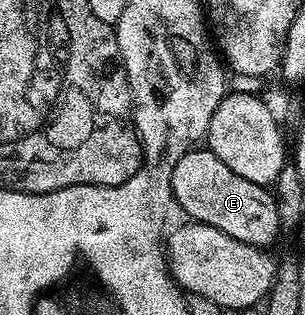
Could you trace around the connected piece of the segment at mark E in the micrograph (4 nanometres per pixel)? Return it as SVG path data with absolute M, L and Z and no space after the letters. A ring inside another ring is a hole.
M193 148L177 159L173 167L171 195L174 204L180 205L191 216L188 218L192 222L217 227L217 231L225 231L225 235L241 243L271 247L275 236L281 233L274 192L229 171L229 167L225 167L209 148Z

